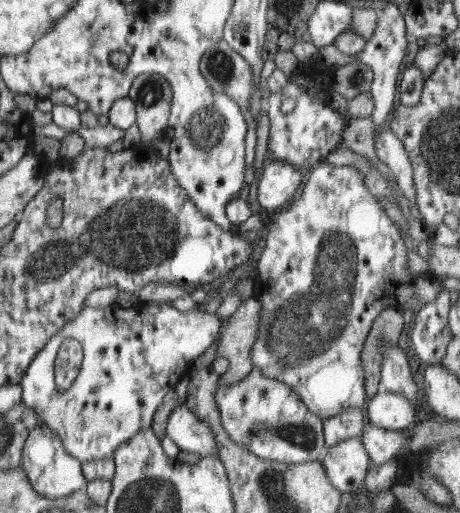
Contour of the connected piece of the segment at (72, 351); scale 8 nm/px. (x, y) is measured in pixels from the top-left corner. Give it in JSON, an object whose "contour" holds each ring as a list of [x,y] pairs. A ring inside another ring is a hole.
{"contour":[[[74,338],[63,339],[58,358],[55,358],[55,377],[57,386],[66,391],[76,381],[78,370],[84,361],[84,351],[81,344]]]}

